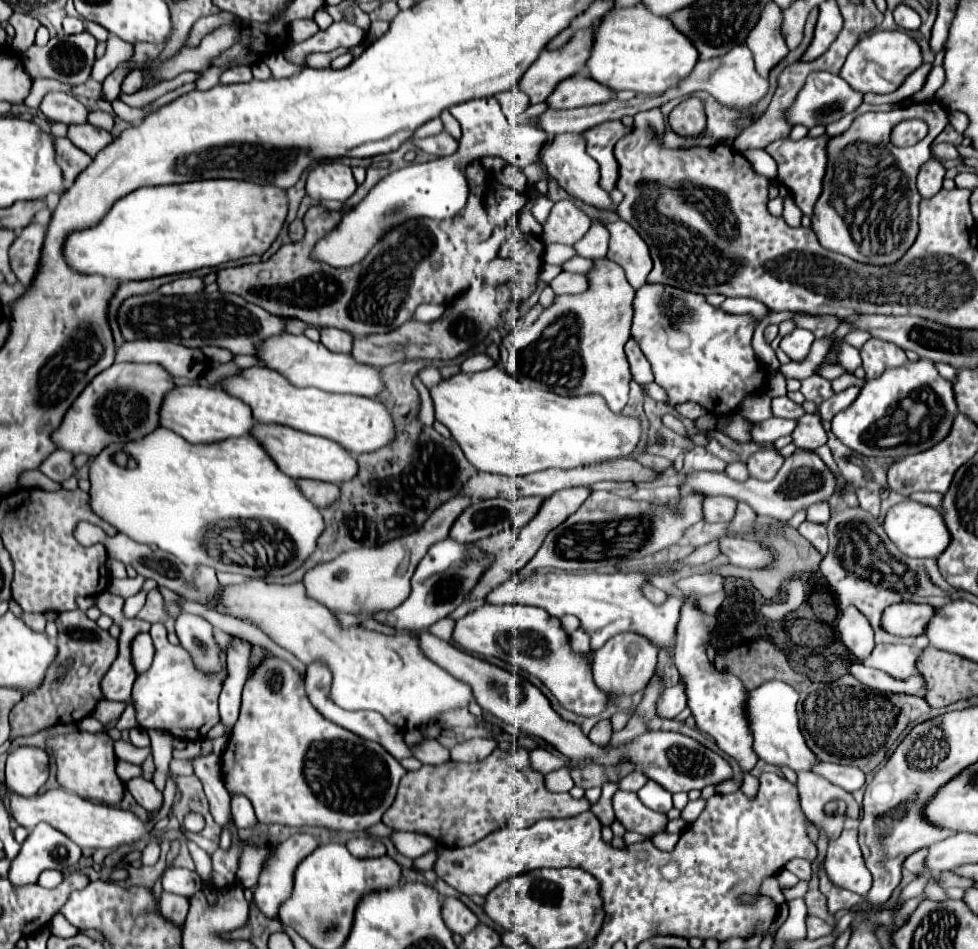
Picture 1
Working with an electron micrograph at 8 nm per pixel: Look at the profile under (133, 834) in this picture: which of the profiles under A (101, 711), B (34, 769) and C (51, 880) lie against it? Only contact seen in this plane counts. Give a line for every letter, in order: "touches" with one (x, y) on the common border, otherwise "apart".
A: apart
B: touches (23, 795)
C: apart

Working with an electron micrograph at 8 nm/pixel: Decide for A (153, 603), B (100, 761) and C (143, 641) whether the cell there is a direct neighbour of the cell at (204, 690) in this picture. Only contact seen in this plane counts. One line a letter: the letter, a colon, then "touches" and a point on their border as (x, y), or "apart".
A: touches (161, 624)
B: apart
C: touches (153, 655)

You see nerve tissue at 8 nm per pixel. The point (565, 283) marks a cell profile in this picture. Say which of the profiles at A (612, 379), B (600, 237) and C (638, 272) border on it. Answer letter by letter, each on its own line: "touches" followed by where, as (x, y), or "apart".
A: touches (576, 293)
B: apart
C: apart

